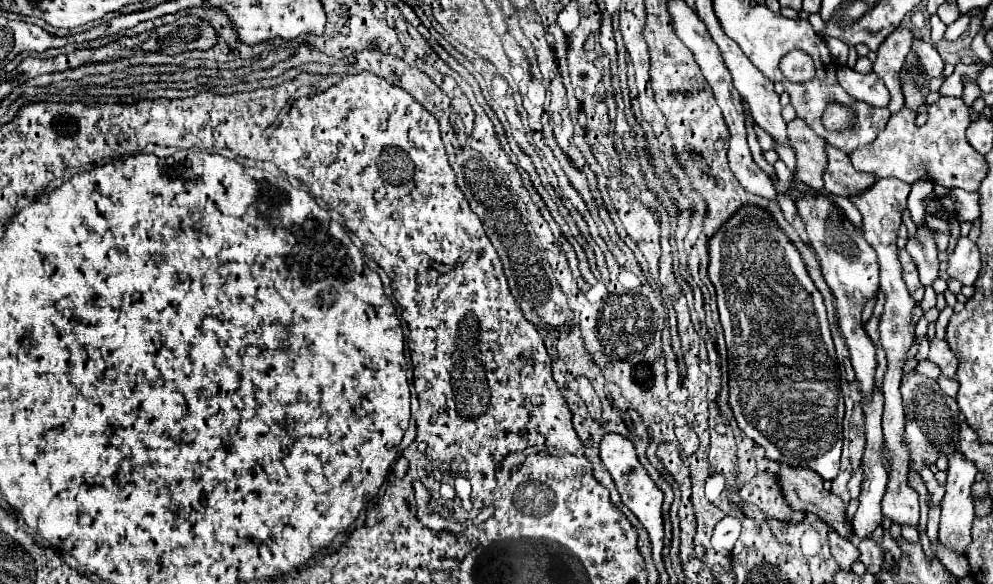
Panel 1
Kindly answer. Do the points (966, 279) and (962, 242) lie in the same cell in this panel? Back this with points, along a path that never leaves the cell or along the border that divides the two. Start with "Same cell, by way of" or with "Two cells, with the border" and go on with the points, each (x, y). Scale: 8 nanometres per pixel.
Same cell, by way of (963, 261)

